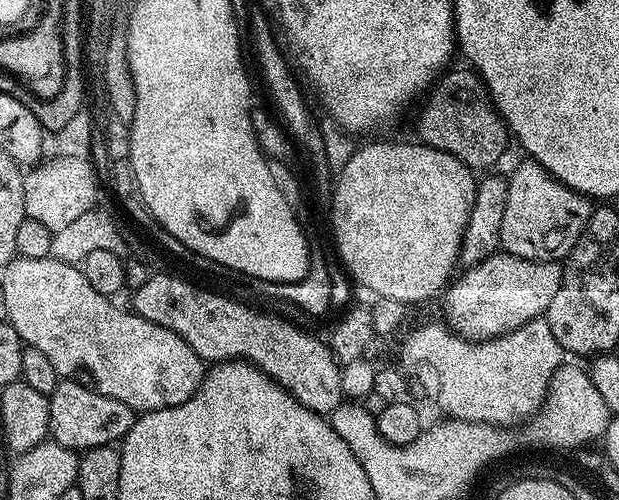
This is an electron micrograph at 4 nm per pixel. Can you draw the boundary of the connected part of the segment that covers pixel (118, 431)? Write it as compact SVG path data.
M72 377L61 378L54 393L48 396L50 409L50 425L48 434L51 442L62 445L66 449L83 453L95 447L116 445L132 427L134 413L122 401L114 401L114 397L106 397L101 391L88 387L84 383L75 383Z

